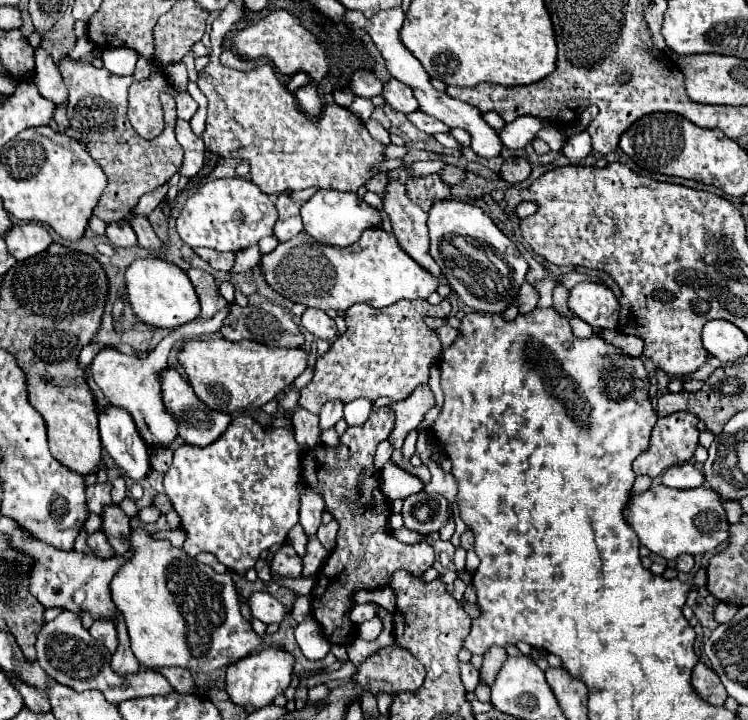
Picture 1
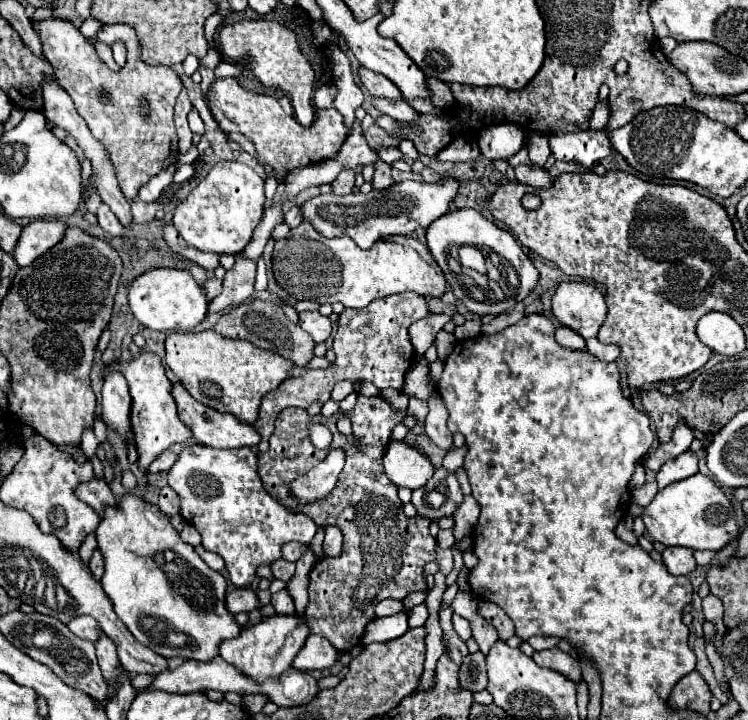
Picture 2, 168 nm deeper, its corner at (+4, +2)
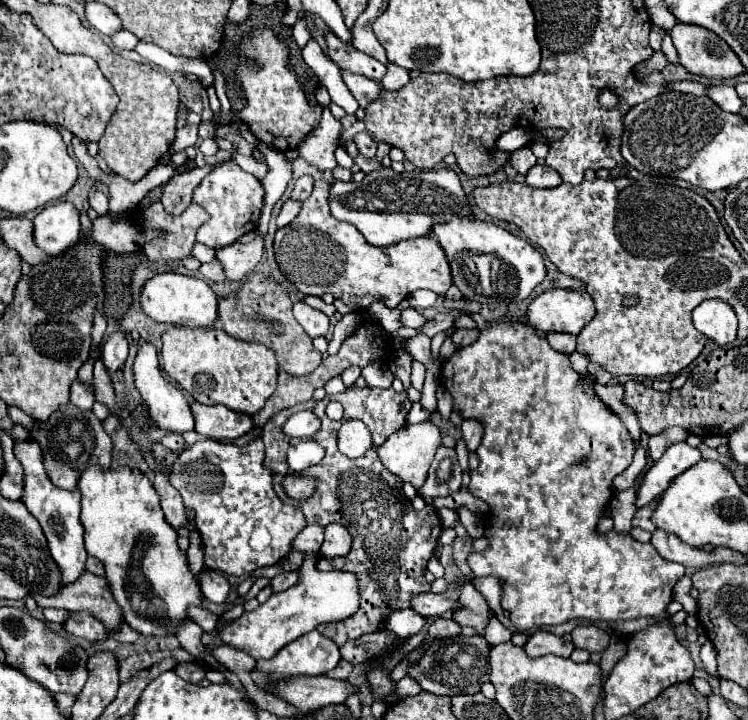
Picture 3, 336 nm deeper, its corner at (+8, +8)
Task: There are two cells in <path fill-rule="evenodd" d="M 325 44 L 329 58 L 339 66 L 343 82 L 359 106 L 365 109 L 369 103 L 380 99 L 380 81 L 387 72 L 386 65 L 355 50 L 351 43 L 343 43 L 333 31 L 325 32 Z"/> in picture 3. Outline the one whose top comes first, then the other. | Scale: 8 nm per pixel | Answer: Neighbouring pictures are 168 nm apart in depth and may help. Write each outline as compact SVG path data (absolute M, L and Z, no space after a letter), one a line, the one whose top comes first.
M333 31L325 32L325 44L329 58L339 69L362 74L376 83L380 82L387 72L386 65L364 52L355 50L351 43L343 43Z
M340 69L343 82L347 85L349 92L357 100L359 106L365 109L365 106L374 100L380 99L382 85L380 82L370 80L362 74L354 74L354 72Z

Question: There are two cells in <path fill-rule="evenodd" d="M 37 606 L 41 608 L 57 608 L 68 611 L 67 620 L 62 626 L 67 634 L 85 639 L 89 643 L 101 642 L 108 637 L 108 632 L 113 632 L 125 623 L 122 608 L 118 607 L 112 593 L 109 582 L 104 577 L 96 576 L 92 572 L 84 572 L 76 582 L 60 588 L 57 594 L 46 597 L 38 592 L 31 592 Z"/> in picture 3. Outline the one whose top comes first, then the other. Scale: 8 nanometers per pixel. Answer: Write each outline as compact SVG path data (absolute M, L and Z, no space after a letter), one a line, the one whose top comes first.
M84 572L76 582L60 588L57 594L46 597L38 592L31 592L37 606L57 608L65 611L92 611L96 618L105 625L108 632L113 632L125 623L122 608L118 607L109 582L104 577L92 572Z
M68 611L67 620L62 626L67 634L85 639L89 643L101 642L108 637L105 625L96 618L92 611Z

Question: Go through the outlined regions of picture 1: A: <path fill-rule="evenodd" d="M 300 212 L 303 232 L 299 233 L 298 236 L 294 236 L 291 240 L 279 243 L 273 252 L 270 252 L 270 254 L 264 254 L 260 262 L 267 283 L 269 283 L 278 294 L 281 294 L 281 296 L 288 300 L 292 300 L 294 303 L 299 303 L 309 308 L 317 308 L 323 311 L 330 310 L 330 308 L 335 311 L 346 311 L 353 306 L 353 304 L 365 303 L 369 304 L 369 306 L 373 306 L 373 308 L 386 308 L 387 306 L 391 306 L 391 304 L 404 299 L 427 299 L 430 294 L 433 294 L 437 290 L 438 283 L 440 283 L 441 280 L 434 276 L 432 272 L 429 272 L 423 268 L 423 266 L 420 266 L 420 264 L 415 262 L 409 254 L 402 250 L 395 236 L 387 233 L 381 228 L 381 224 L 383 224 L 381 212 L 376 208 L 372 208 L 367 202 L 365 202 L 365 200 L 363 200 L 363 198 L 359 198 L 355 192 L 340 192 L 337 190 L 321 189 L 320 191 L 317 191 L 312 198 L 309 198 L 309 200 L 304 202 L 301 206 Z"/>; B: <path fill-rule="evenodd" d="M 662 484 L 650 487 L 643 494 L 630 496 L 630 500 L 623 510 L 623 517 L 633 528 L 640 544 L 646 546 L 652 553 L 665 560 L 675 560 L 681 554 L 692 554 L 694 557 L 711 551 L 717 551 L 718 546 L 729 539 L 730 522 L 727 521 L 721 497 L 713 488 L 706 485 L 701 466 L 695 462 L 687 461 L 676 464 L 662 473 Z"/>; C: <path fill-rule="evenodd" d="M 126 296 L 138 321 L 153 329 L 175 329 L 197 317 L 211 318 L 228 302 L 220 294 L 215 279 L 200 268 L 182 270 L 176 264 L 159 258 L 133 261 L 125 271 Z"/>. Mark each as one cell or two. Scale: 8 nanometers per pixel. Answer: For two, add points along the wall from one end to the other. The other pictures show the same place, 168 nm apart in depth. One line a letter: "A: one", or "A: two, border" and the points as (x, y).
A: two, border (380, 227), (370, 228), (354, 243), (345, 246), (320, 242), (303, 232)
B: two, border (662, 484), (676, 488), (692, 488), (704, 484)
C: two, border (187, 271), (186, 275), (198, 298), (200, 316)

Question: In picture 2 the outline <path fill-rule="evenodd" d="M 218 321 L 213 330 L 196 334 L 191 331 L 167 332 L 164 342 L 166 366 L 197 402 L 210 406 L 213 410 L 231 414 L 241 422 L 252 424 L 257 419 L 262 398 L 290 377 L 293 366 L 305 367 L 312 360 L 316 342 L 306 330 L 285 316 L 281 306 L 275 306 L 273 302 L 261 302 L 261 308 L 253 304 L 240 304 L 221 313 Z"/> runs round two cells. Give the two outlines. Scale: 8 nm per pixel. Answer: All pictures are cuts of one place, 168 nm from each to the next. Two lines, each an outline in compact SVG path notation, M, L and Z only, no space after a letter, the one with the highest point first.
M261 302L261 308L253 304L240 304L233 309L221 313L217 324L214 326L215 332L225 338L232 340L245 340L253 345L270 350L293 362L294 366L305 367L314 357L315 343L311 335L306 330L300 328L298 324L292 323L281 306L275 306L273 302Z
M213 329L197 332L170 331L165 338L166 366L191 397L213 410L228 413L241 422L252 424L259 413L262 398L290 377L293 362L245 340L225 338Z

